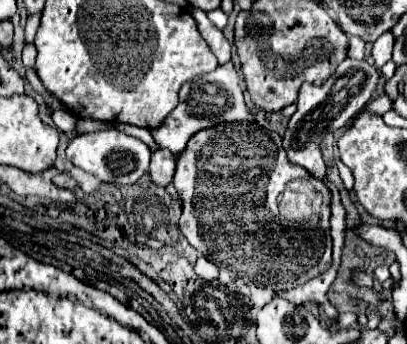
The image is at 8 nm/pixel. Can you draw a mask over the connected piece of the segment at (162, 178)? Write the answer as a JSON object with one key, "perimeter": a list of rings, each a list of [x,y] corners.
{"perimeter":[[[157,149],[151,155],[151,163],[149,163],[149,177],[155,185],[165,187],[173,181],[173,173],[175,173],[175,155],[167,149]]]}

